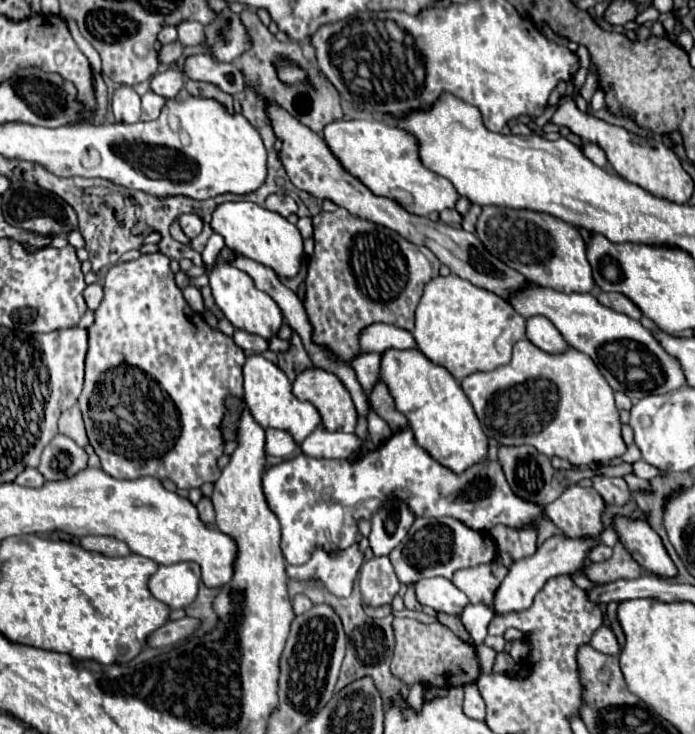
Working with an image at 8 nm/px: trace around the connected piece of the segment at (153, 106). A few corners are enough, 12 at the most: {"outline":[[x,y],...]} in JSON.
{"outline":[[155,92],[141,96],[141,120],[159,118],[165,98]]}

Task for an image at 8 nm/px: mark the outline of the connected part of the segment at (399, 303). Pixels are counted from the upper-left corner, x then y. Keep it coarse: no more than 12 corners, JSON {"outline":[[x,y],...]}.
{"outline":[[345,208],[313,218],[311,340],[415,328],[441,262]]}

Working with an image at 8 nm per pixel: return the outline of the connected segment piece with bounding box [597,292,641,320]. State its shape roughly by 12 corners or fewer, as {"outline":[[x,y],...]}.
{"outline":[[597,292],[597,300],[615,312],[633,320],[641,318],[639,310],[619,292]]}

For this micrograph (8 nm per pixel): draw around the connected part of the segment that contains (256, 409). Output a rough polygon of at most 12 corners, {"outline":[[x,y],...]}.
{"outline":[[261,354],[243,366],[245,404],[297,444],[321,426],[311,402]]}

